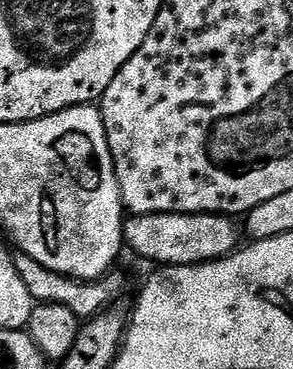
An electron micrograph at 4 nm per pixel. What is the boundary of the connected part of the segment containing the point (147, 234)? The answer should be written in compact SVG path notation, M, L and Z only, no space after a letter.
M134 214L125 219L124 245L129 246L141 258L149 262L157 262L158 267L163 266L198 266L201 262L214 262L225 258L238 249L243 238L232 217L223 214Z

